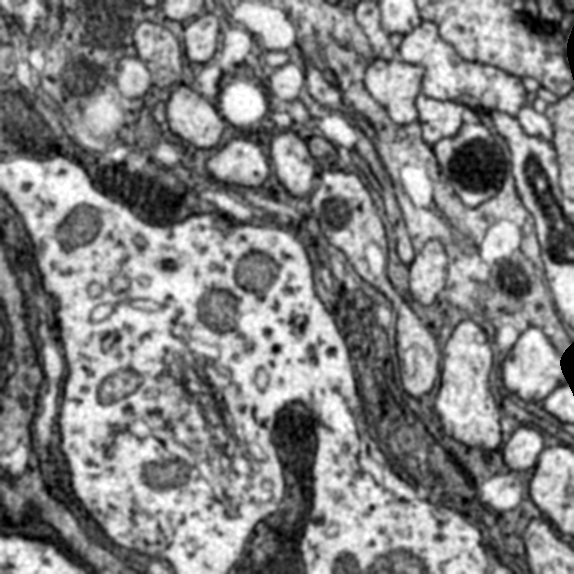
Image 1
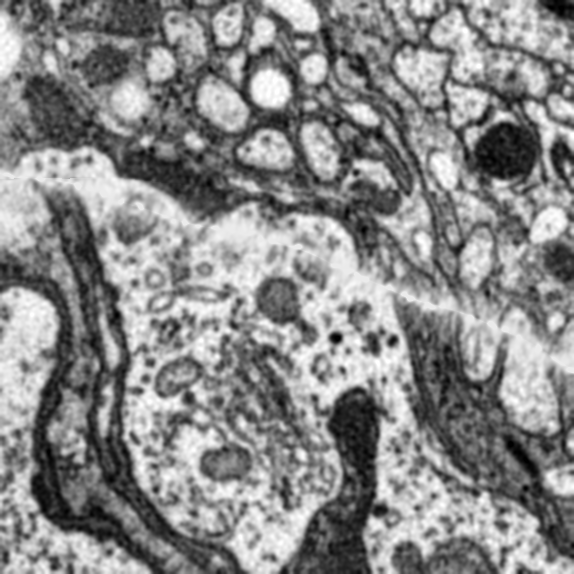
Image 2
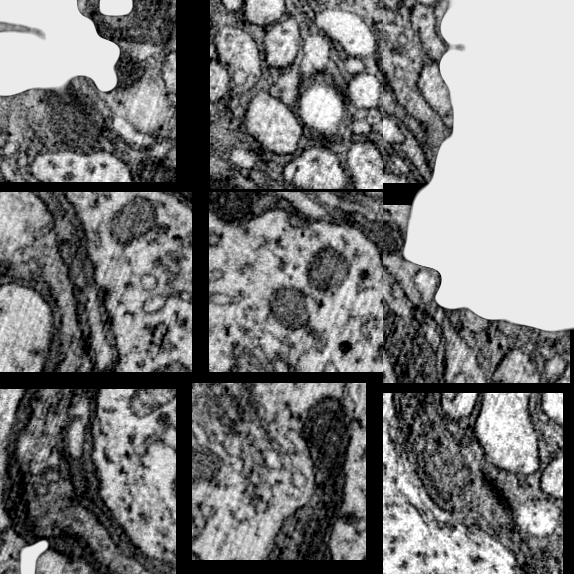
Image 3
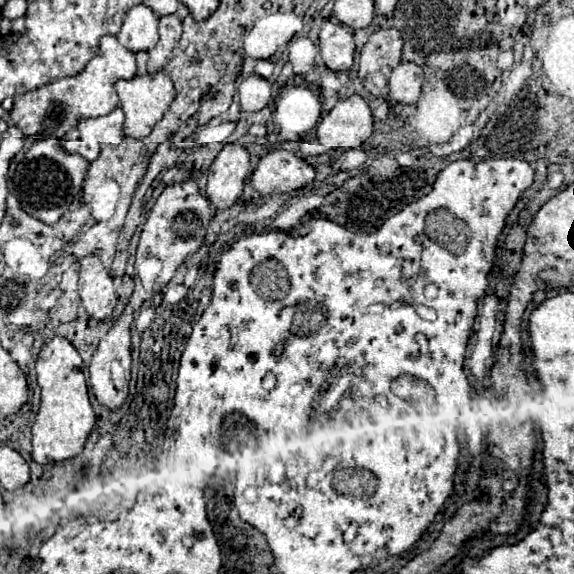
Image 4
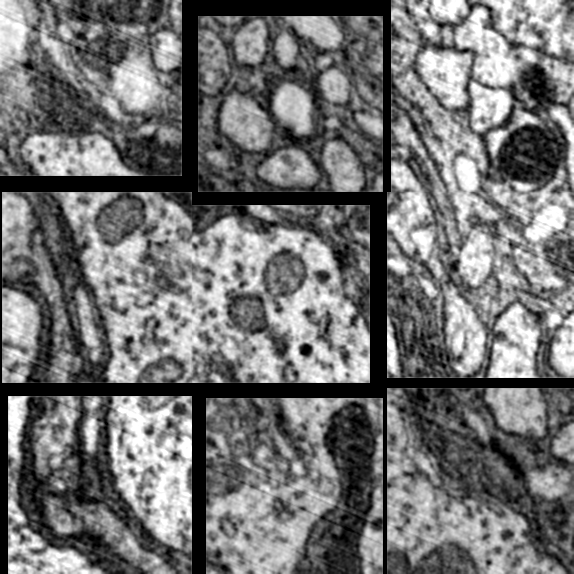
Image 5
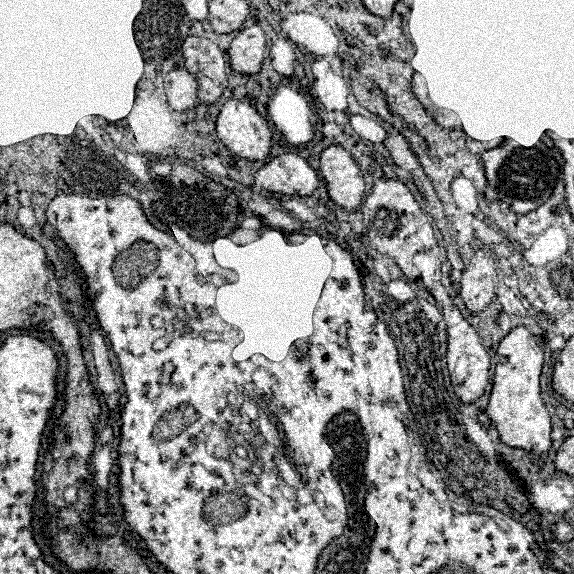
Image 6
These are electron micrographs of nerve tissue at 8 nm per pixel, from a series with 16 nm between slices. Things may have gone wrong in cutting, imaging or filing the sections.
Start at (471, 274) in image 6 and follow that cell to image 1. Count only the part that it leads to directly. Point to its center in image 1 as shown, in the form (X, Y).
(429, 270)

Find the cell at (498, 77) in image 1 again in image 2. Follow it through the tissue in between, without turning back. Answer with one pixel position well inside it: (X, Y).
(513, 74)

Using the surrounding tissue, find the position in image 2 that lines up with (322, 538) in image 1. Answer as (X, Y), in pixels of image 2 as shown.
(383, 527)

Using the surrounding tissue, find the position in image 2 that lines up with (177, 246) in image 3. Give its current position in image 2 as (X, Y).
(182, 240)

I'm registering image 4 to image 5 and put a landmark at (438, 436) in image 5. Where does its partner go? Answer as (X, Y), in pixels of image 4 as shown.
(142, 461)

